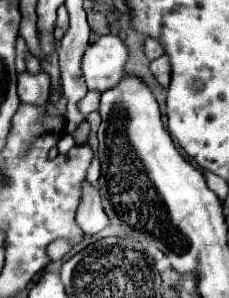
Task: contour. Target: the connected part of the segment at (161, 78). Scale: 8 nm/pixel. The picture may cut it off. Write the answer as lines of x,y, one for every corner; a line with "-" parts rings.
161,55
159,59
151,61
151,73
155,75
155,79
163,87
169,87
169,81
171,81
171,63
169,63
169,57

